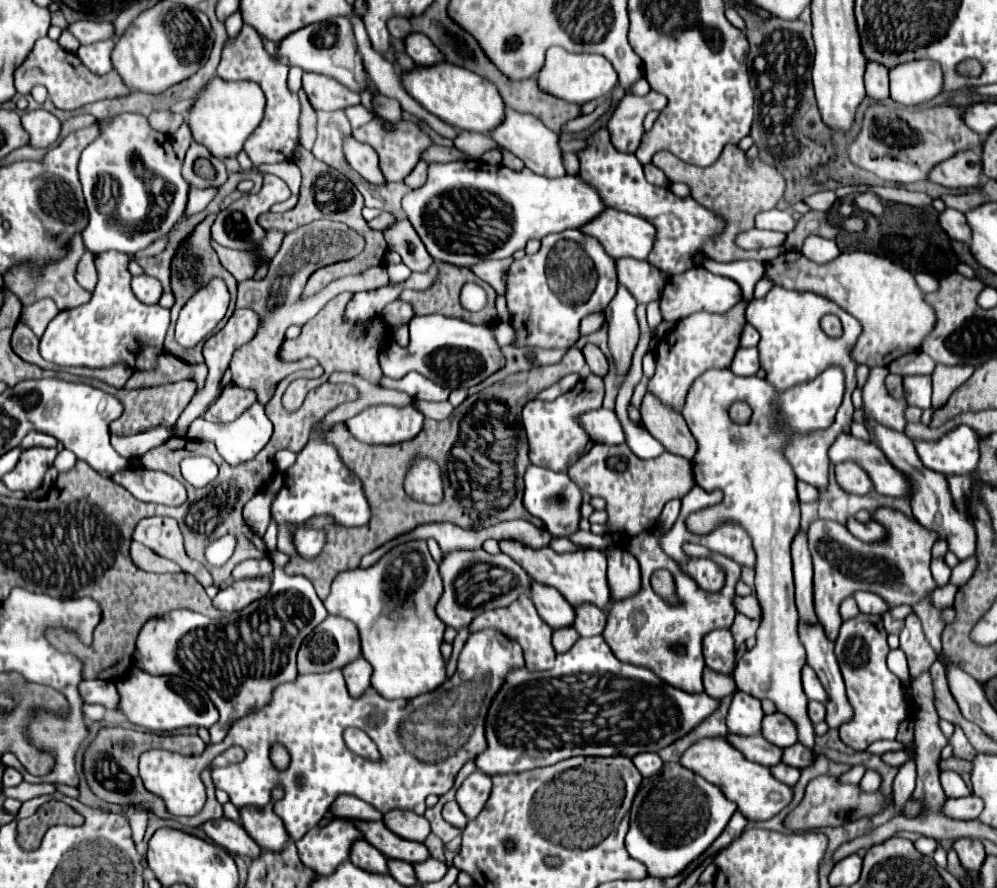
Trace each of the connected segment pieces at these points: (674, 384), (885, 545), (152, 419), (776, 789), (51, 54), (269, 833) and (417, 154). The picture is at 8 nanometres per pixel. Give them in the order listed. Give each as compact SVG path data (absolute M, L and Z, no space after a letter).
M740 300L728 314L696 312L682 318L672 332L662 336L656 346L656 374L648 382L648 392L656 396L664 406L682 414L686 394L694 384L696 376L710 368L728 368L740 348L740 336L746 324L748 300Z
M880 508L874 520L888 530L888 540L880 544L864 544L856 540L846 526L832 520L814 520L806 532L814 564L816 616L820 616L820 624L830 640L836 640L842 624L838 612L840 602L854 596L858 590L868 590L882 596L888 606L912 606L936 588L930 574L930 548L936 542L936 536L932 536L932 532L924 532L916 520L896 510Z
M190 380L186 382L176 382L176 384L164 384L160 388L148 388L148 390L116 390L110 388L110 394L114 394L118 400L122 400L124 412L118 420L114 420L110 424L110 432L118 434L118 436L128 436L128 434L138 434L156 426L166 426L170 428L172 424L176 424L180 412L188 406L188 402L194 396L194 388L196 384L192 384Z
M704 738L692 744L682 756L682 766L688 770L700 774L704 780L714 782L728 800L738 804L738 810L750 820L750 822L760 822L760 820L770 820L774 818L780 810L790 806L794 792L790 786L778 782L770 768L760 766L756 762L750 762L742 756L740 750L736 750L726 738Z
M48 36L40 38L34 44L34 48L28 54L28 58L24 60L24 64L20 64L20 68L16 68L14 78L16 78L16 90L24 96L30 94L30 88L36 84L46 86L48 98L60 110L76 110L86 104L104 100L108 96L116 98L116 96L126 96L130 92L128 86L118 76L118 72L110 72L108 76L92 76L92 72L88 72L88 68L84 68L84 64L80 62L80 58L76 54L64 50L58 42L50 40Z
M244 808L240 810L242 826L250 832L254 842L268 852L282 852L290 840L282 820L272 812L272 808Z
M372 118L372 122L364 124L362 128L356 128L352 134L356 138L368 142L376 150L376 154L380 158L380 170L382 170L386 182L402 182L414 170L414 166L420 162L424 150L432 146L432 138L420 128L418 122L412 122L412 120L400 118L400 120L392 122L390 130L386 130L384 124L386 124L384 118Z

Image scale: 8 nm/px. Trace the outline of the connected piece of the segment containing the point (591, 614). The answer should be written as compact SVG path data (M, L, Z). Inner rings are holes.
M576 608L576 630L580 636L602 634L606 628L606 616L600 608Z

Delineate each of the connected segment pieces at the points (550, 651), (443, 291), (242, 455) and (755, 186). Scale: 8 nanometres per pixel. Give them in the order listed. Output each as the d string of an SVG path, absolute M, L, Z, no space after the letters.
M520 596L520 600L512 602L506 608L496 608L496 610L488 610L476 616L476 620L472 620L470 630L476 632L480 628L500 628L500 632L508 634L508 638L516 640L522 648L524 648L524 658L526 658L526 668L530 672L544 672L544 670L552 670L554 668L554 648L550 644L552 638L552 628L548 628L548 624L538 616L536 606L532 604L532 600L528 596Z
M438 262L440 268L444 268L444 276L440 276L440 284L436 284L436 288L428 288L428 292L402 292L400 294L400 300L404 302L410 302L414 312L416 314L442 314L442 316L450 316L450 318L462 318L466 322L472 322L472 324L492 324L498 316L496 312L496 290L488 290L488 306L480 312L468 312L460 306L460 288L466 284L466 282L476 282L476 284L482 284L482 280L470 270L470 268L456 268L452 264L444 264L444 262Z
M256 402L252 408L248 408L248 412L244 412L244 416L240 416L234 422L212 424L212 422L206 422L204 418L196 418L188 428L188 438L190 440L210 440L210 442L214 442L220 456L232 466L240 464L240 462L254 460L256 454L268 444L270 436L272 436L272 422L268 420L268 416L264 412L264 406L260 402Z
M728 144L720 160L708 168L680 162L670 152L666 152L666 156L654 158L654 166L658 166L668 176L670 182L686 184L690 188L690 196L698 204L714 212L720 212L720 216L728 216L728 228L734 230L734 240L740 232L754 228L756 214L776 208L776 204L786 192L786 180L776 166L766 164L760 158L748 160L746 152L740 150L736 144Z

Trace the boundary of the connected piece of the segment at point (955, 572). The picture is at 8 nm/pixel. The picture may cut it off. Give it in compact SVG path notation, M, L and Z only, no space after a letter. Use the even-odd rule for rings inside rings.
M976 556L960 561L958 565L952 569L950 582L957 587L963 586L973 575L977 566Z

